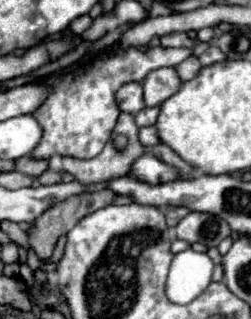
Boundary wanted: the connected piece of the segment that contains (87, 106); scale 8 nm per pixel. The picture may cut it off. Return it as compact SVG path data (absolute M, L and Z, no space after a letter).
M156 46L156 48L150 48L146 52L140 50L140 48L126 48L126 50L120 48L114 54L108 54L102 60L96 60L90 68L82 66L82 68L78 68L74 72L64 74L64 76L48 76L46 86L50 86L52 92L42 102L42 106L32 114L38 120L38 124L42 126L44 134L42 134L42 140L38 142L38 146L32 150L30 158L34 158L34 160L50 160L54 154L72 156L72 158L94 158L96 154L102 152L102 148L106 146L106 142L108 142L108 138L110 138L110 134L112 134L112 130L116 126L116 120L118 120L118 114L120 114L118 102L116 102L118 88L128 84L128 82L142 82L146 78L146 74L156 70L156 68L178 66L190 54L192 54L190 48L162 48L162 46Z

